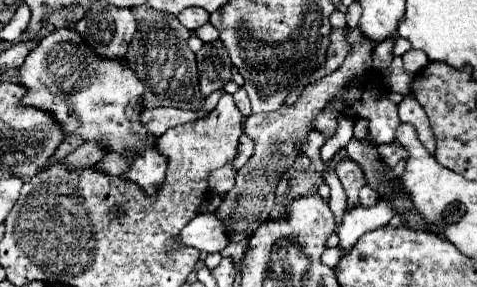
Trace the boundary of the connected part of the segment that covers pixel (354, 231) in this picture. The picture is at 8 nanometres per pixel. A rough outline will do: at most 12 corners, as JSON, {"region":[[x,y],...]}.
{"region":[[385,199],[347,207],[337,229],[351,249],[363,233],[387,225],[395,207]]}

